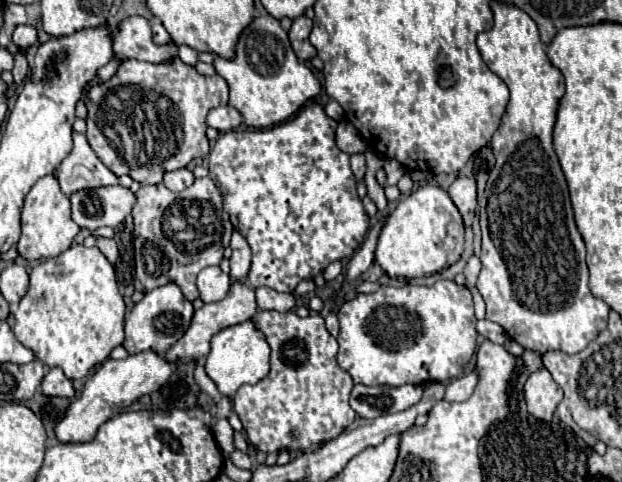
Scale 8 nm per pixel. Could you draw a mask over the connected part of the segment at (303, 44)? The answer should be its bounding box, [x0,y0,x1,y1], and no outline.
[288,16,316,62]

